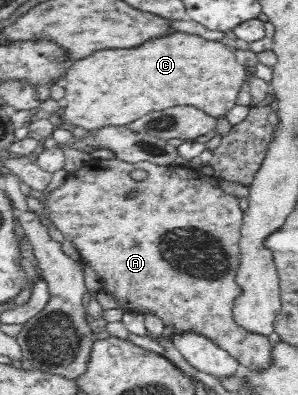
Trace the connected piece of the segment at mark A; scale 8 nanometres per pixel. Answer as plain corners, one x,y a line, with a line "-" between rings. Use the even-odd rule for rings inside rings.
117,158
113,160
93,159
70,173
66,179
67,182
63,186
59,186
57,190
51,191
44,198
44,204
46,204
46,210
48,210
47,218
72,243
84,262
89,264
100,276
103,290
116,297
121,310
152,312
161,318
164,325
173,324
179,331
188,330
189,332
202,334
210,338
213,342
216,342
223,350
229,352
239,363
245,365
250,372
255,370
262,371
272,365
274,361
272,360
274,344
269,342
268,336
245,331
245,329
242,329
235,323
232,315
233,300
241,294
241,287
235,284
235,272
237,272
239,265
240,230
243,222
243,210
239,207
237,197
233,197
220,190
213,179
206,178
197,168
193,169
189,166
183,166
180,169
176,169
170,166
156,165
147,161
131,164
-
133,170
144,170
147,175
143,180
134,180
131,177
-
131,190
137,190
139,195
133,199
125,198
125,194
131,192

